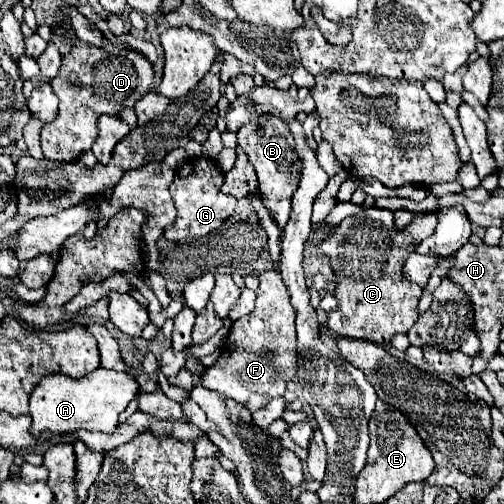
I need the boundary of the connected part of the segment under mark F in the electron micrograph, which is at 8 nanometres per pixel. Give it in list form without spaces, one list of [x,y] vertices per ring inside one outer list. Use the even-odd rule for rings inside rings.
[[[262,271],[260,273],[260,287],[256,291],[256,307],[246,317],[232,323],[226,347],[218,361],[208,367],[208,373],[204,373],[202,383],[206,389],[214,389],[224,397],[230,397],[238,403],[244,403],[252,413],[262,409],[270,399],[282,397],[286,391],[286,383],[294,379],[298,369],[298,351],[296,351],[296,329],[294,329],[294,307],[290,305],[290,297],[286,291],[286,285],[278,271]]]

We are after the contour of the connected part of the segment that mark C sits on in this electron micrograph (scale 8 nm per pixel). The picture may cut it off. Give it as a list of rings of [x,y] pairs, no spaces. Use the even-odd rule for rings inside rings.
[[[366,211],[352,217],[346,217],[332,235],[328,235],[322,241],[322,251],[330,259],[330,267],[336,275],[336,289],[334,297],[338,299],[338,307],[328,313],[328,329],[336,331],[338,335],[356,337],[374,341],[378,345],[388,345],[390,339],[398,333],[408,333],[408,329],[418,321],[418,299],[422,295],[422,289],[408,281],[402,275],[402,267],[406,257],[420,245],[420,241],[432,235],[437,225],[437,216],[433,212],[424,212],[423,221],[417,222],[415,213],[413,222],[406,229],[398,229],[394,225],[394,215],[390,211]]]

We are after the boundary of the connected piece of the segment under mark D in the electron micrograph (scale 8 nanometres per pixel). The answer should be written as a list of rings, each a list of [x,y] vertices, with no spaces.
[[[102,37],[102,45],[90,45],[80,39],[74,41],[70,53],[62,57],[62,67],[58,75],[50,81],[54,93],[60,99],[58,115],[54,121],[46,123],[42,127],[42,153],[46,159],[58,159],[58,161],[74,161],[78,159],[84,151],[91,149],[98,137],[97,119],[98,115],[120,115],[120,111],[134,107],[154,85],[154,69],[152,63],[138,51],[114,45],[110,39]]]

